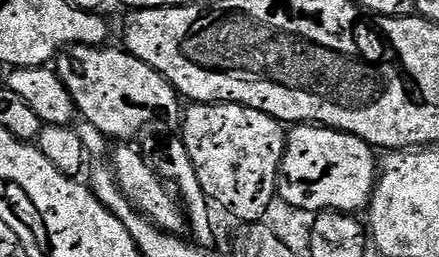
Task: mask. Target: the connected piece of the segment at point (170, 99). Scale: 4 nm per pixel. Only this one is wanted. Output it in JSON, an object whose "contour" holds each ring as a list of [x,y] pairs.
{"contour":[[[76,45],[61,51],[54,60],[54,70],[66,85],[79,118],[94,125],[112,141],[132,141],[143,127],[155,119],[176,119],[182,115],[181,96],[168,80],[127,50],[115,51],[112,45],[87,47]]]}

